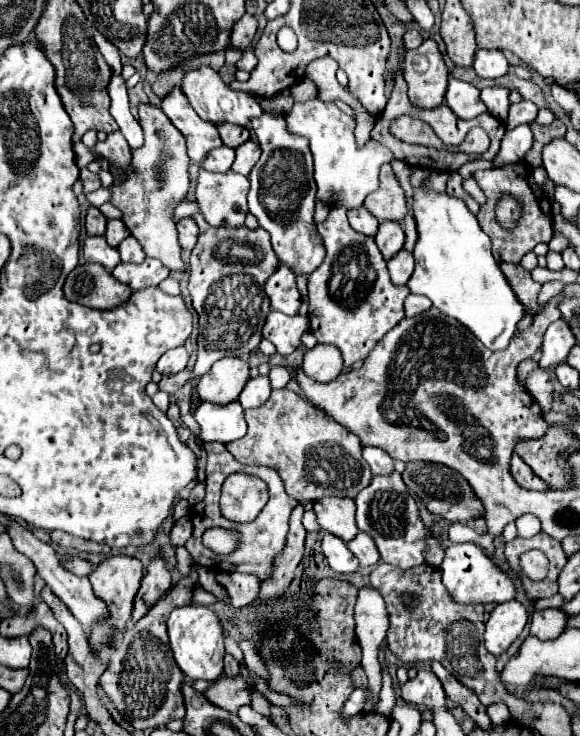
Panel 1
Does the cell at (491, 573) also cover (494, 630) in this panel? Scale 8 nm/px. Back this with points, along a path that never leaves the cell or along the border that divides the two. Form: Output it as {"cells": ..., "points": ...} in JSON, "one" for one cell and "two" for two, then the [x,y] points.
{"cells":"two","points":[[497,604],[517,599]]}

